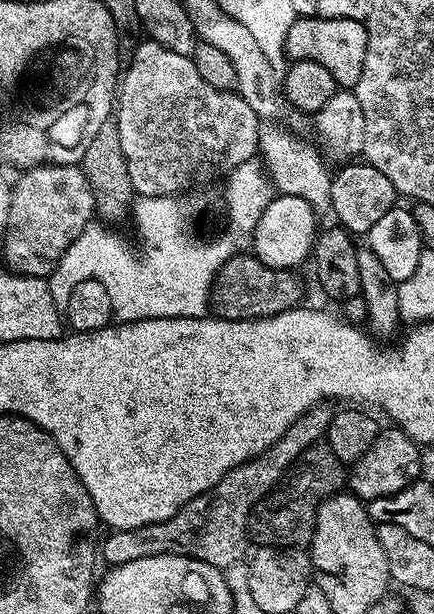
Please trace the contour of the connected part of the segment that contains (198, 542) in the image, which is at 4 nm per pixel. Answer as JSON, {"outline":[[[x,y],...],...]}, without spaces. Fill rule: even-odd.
{"outline":[[[323,404],[316,405],[298,418],[287,429],[285,436],[281,436],[281,440],[261,452],[261,456],[234,466],[213,489],[189,500],[189,504],[182,506],[169,520],[142,526],[140,530],[108,533],[108,538],[106,535],[101,542],[102,561],[104,558],[106,565],[113,567],[129,564],[129,560],[141,560],[141,556],[180,554],[220,568],[243,562],[249,547],[247,525],[251,510],[283,479],[287,471],[299,461],[299,457],[326,435],[332,415],[332,411],[327,408]]]}

